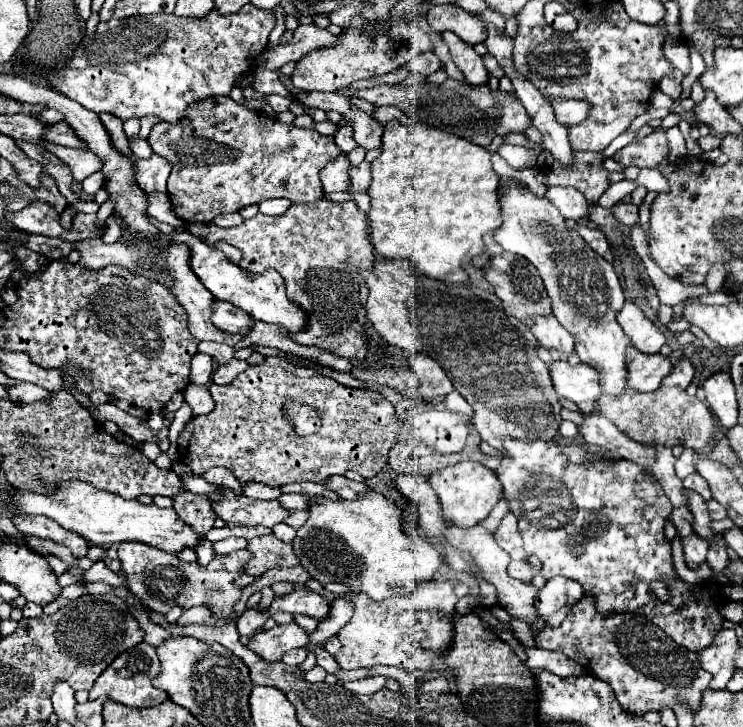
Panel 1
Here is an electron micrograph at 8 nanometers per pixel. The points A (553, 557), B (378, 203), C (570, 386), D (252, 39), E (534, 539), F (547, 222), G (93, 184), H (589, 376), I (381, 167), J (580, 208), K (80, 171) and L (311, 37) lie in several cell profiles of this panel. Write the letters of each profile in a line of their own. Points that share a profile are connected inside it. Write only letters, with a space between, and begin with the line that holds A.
A E
B I
C H
D
F
G
J
K
L

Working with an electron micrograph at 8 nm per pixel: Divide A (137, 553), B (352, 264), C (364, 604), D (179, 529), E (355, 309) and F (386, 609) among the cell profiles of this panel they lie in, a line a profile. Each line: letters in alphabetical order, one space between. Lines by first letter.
A
B E
C F
D

